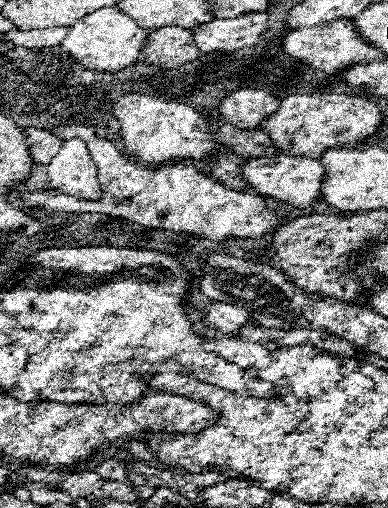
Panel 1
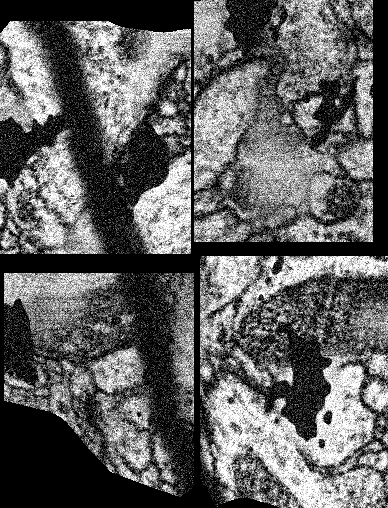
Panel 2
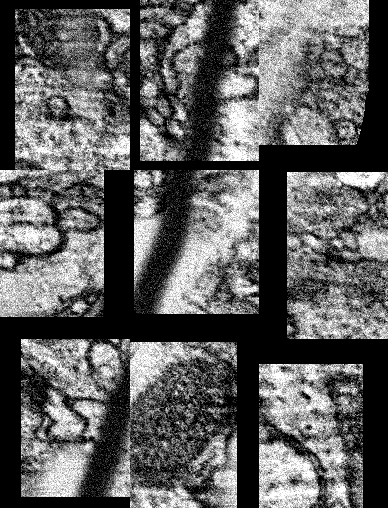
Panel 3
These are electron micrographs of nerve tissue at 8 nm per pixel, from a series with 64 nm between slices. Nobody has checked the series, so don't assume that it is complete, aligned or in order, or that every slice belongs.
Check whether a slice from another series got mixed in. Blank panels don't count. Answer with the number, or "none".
1

